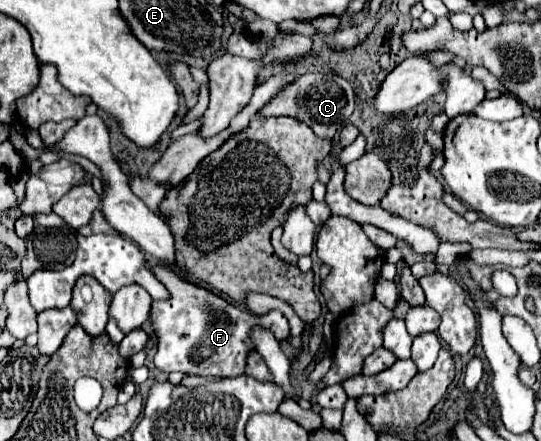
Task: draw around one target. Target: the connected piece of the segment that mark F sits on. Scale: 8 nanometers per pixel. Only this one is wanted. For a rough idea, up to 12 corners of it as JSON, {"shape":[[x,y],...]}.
{"shape":[[151,272],[169,290],[153,300],[153,362],[161,372],[235,378],[255,350],[251,328],[291,336],[265,316],[181,278]]}

